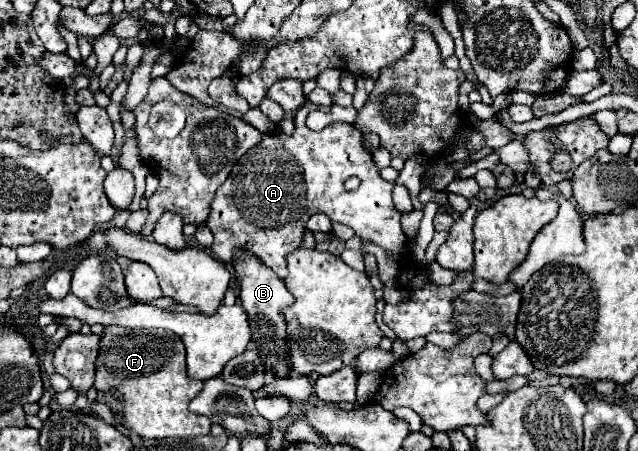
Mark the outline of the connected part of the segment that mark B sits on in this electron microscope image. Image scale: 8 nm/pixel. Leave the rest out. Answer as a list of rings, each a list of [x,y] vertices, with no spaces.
[[[244,248],[234,250],[234,272],[236,272],[236,284],[240,288],[240,300],[242,306],[248,314],[250,320],[250,328],[252,328],[252,342],[256,348],[260,348],[260,356],[262,360],[266,360],[266,376],[268,380],[274,378],[288,378],[290,370],[286,364],[286,322],[282,316],[282,308],[290,306],[294,302],[292,294],[288,292],[288,288],[284,286],[284,282],[270,270],[266,268],[266,264],[262,264],[262,260],[258,260],[258,256],[250,254]]]

